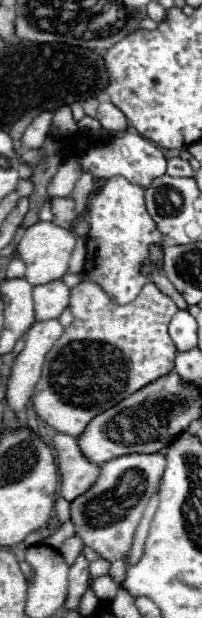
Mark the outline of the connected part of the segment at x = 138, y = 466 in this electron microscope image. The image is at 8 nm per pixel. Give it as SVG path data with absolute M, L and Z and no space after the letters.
M130 454L114 458L100 466L102 472L98 482L70 504L70 516L76 526L76 534L84 540L84 546L100 552L104 560L112 562L108 574L118 582L124 580L134 532L150 496L158 488L160 476L164 474L164 464L164 454Z

